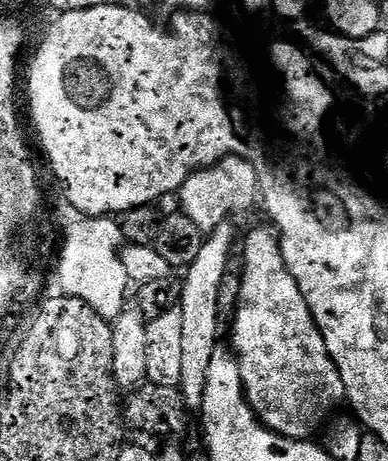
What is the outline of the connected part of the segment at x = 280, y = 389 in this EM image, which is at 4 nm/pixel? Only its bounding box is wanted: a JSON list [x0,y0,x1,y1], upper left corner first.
[229,228,346,441]

